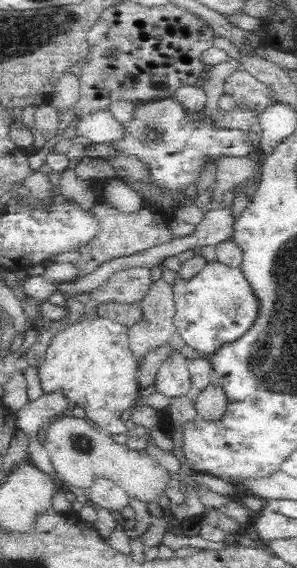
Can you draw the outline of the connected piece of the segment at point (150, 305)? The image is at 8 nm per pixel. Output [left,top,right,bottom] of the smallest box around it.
[128,279,176,361]

